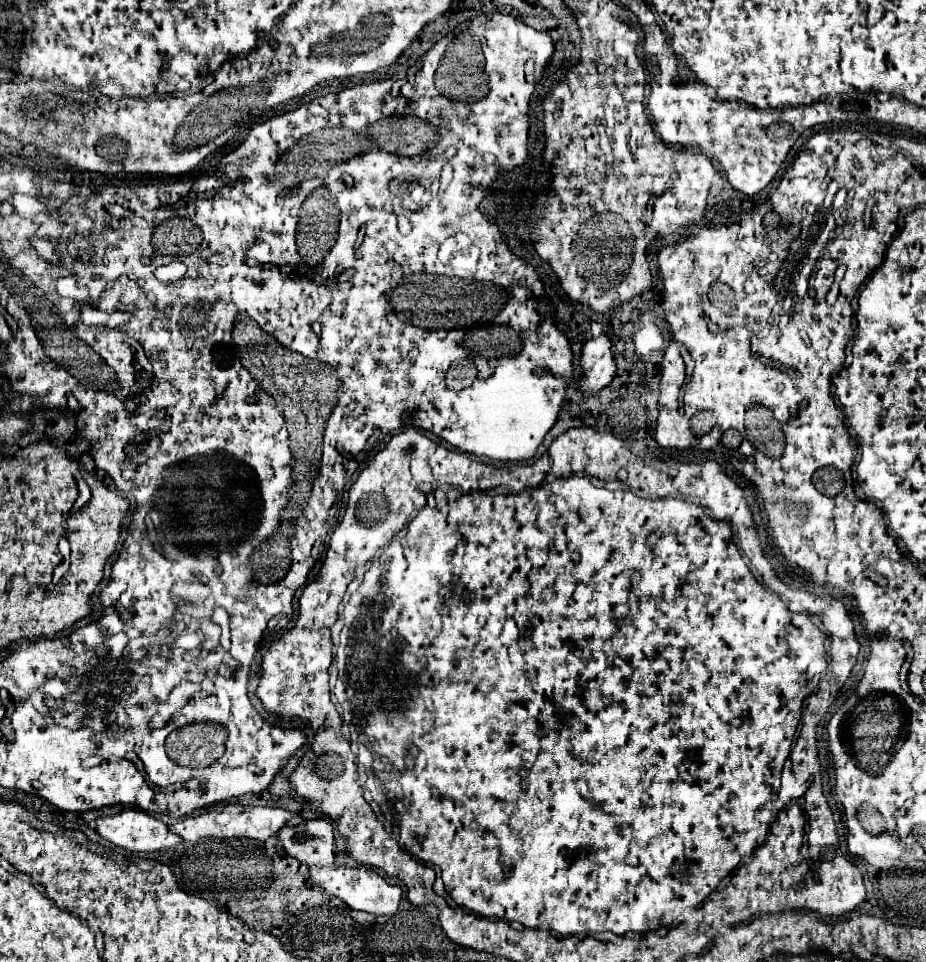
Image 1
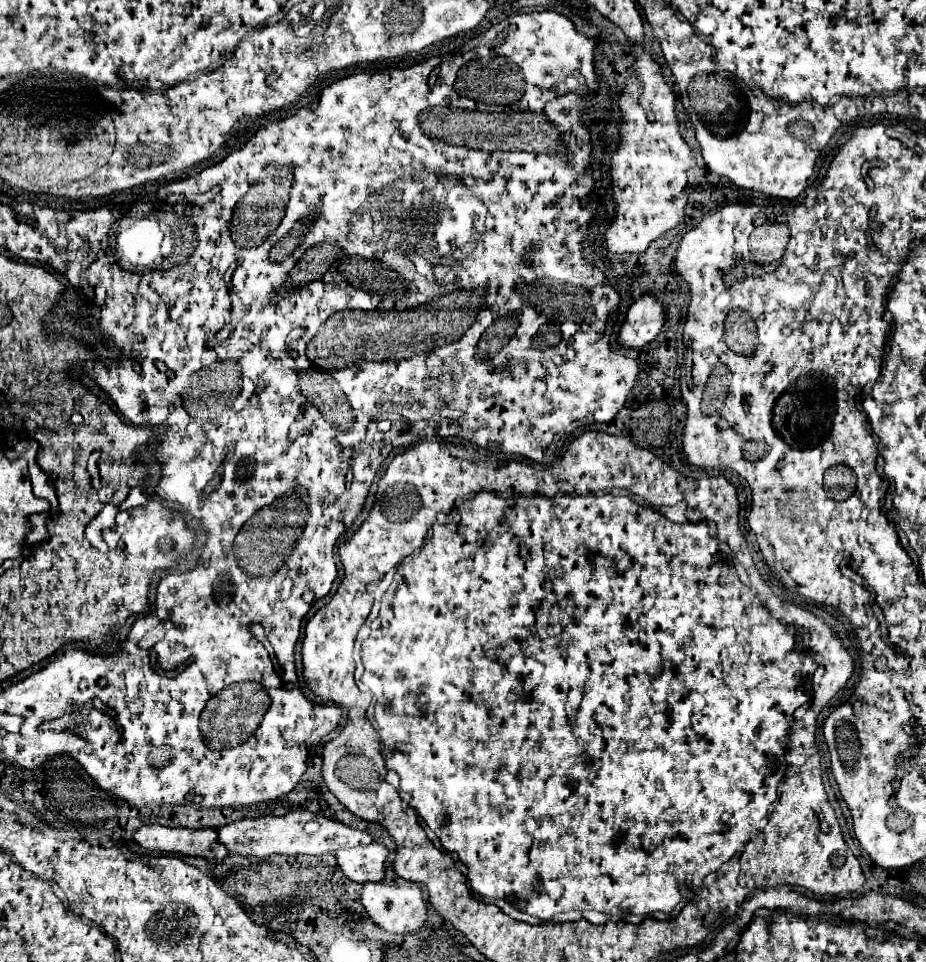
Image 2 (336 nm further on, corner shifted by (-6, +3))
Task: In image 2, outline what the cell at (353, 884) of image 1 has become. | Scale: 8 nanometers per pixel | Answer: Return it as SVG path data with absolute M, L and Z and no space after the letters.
M366 883L362 891L362 905L366 907L370 919L386 929L388 933L406 935L420 931L428 921L428 903L418 885L388 885L388 883Z

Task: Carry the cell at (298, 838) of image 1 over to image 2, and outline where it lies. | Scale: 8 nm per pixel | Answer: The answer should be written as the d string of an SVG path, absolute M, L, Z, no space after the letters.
M378 841L364 847L340 849L336 853L338 867L342 869L342 873L356 883L382 881L386 869L386 857L388 857L388 849Z

